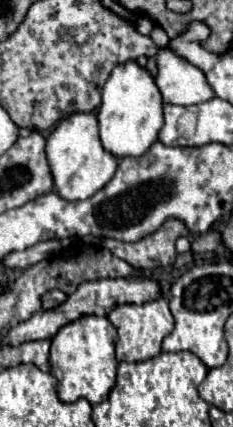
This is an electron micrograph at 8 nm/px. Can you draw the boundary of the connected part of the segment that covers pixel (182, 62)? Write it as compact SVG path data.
M161 48L155 54L157 62L157 86L163 102L169 104L199 104L215 96L205 74L185 58L177 56L171 48Z

